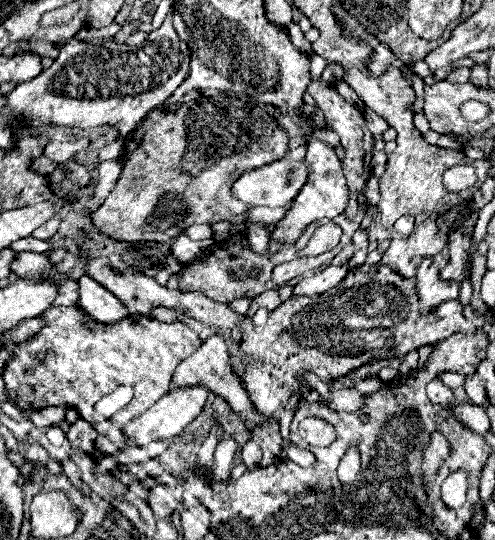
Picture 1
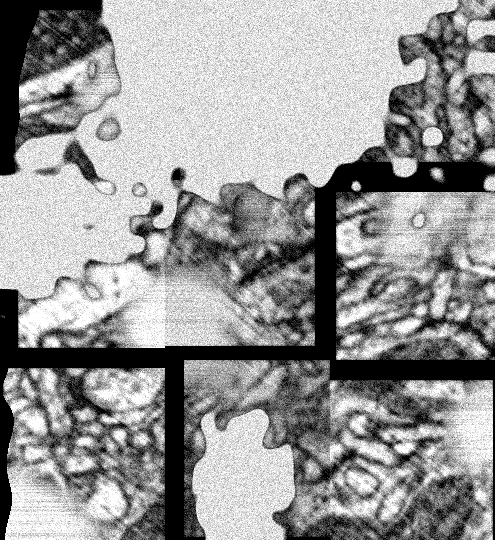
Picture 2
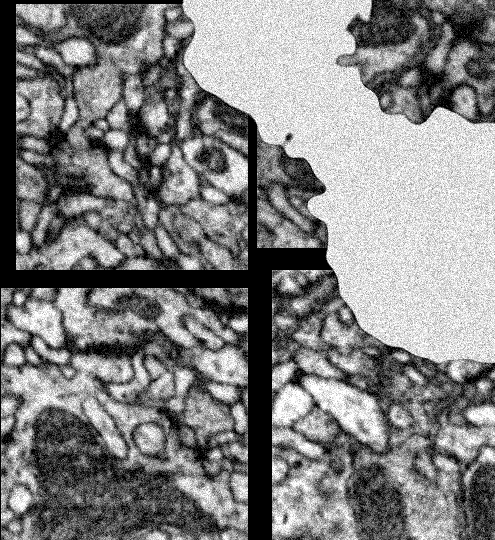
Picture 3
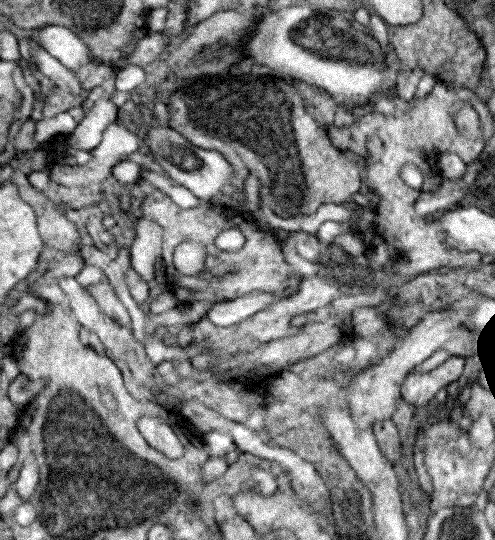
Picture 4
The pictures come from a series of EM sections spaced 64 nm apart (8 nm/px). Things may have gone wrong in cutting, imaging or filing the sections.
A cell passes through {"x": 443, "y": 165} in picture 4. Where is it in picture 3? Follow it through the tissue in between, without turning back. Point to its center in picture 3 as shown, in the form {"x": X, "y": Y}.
{"x": 461, "y": 103}

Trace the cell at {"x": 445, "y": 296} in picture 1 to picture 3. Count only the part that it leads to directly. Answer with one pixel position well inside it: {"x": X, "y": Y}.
{"x": 37, "y": 316}

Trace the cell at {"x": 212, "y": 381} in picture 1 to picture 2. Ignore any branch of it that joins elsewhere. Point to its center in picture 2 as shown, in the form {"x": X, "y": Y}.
{"x": 269, "y": 388}

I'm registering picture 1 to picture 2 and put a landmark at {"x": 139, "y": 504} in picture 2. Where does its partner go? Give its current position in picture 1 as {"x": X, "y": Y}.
{"x": 93, "y": 504}

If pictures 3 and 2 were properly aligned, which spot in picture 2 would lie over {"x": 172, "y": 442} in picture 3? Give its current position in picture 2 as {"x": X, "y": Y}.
{"x": 334, "y": 487}

